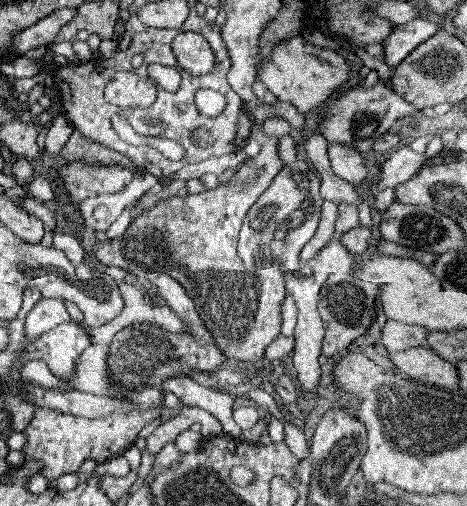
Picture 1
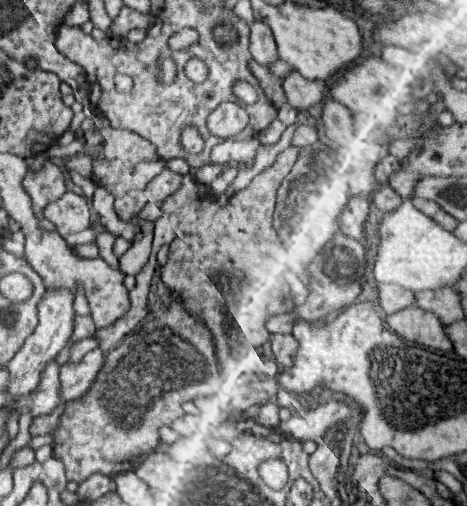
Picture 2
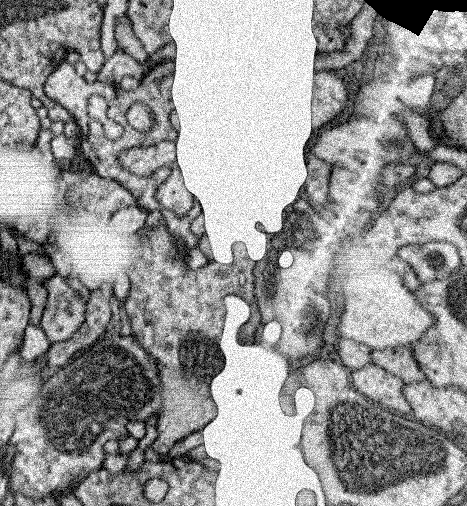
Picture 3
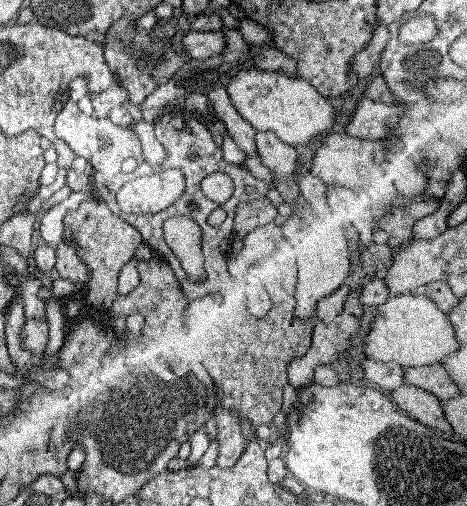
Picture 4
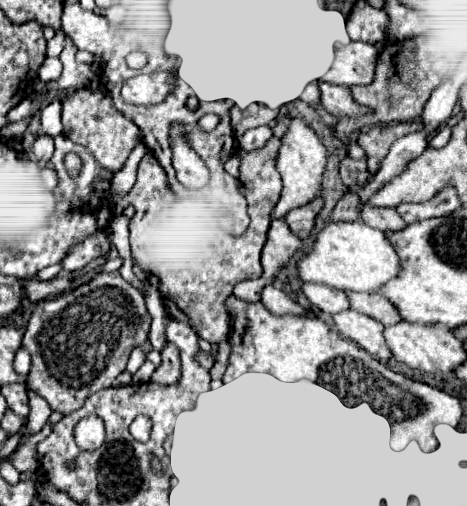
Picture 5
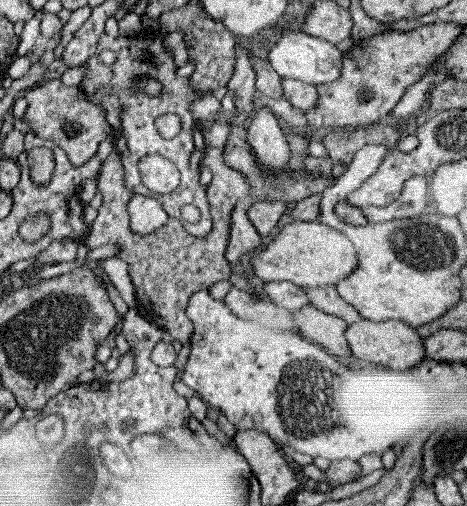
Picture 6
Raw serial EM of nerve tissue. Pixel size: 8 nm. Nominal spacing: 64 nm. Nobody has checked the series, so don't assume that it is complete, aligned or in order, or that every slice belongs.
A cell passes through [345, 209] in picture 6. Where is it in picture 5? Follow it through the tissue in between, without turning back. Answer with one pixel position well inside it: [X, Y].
[387, 220]

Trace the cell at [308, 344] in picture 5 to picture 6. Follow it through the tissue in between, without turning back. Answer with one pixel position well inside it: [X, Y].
[278, 383]

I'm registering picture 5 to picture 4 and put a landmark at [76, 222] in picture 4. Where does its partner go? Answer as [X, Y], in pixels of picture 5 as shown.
[76, 115]

